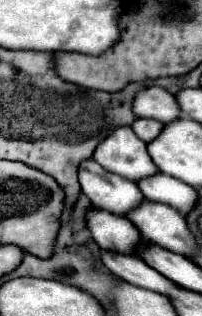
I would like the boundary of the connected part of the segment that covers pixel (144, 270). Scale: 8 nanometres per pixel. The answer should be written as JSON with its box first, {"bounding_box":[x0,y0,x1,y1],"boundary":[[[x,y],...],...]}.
{"bounding_box":[101,251,177,295],"boundary":[[[101,251],[101,263],[105,265],[107,271],[117,275],[119,279],[123,279],[131,285],[143,287],[143,289],[151,289],[151,291],[161,293],[161,295],[167,295],[177,287],[175,283],[169,283],[167,277],[153,271],[149,265],[145,265],[135,255],[123,255],[123,253],[115,253],[115,251]]]}

